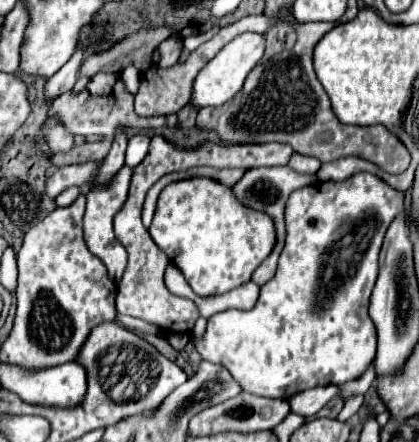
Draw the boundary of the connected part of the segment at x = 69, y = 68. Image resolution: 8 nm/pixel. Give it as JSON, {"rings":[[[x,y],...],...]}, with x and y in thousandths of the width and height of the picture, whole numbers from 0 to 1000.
{"rings":[[[184,111],[179,124],[165,133],[160,147],[150,147],[117,183],[112,183],[112,201],[107,201],[107,219],[122,224],[122,219],[141,219],[146,210],[155,206],[169,206],[184,174],[189,174],[189,161],[193,161],[193,147],[203,138],[203,111]]]}

